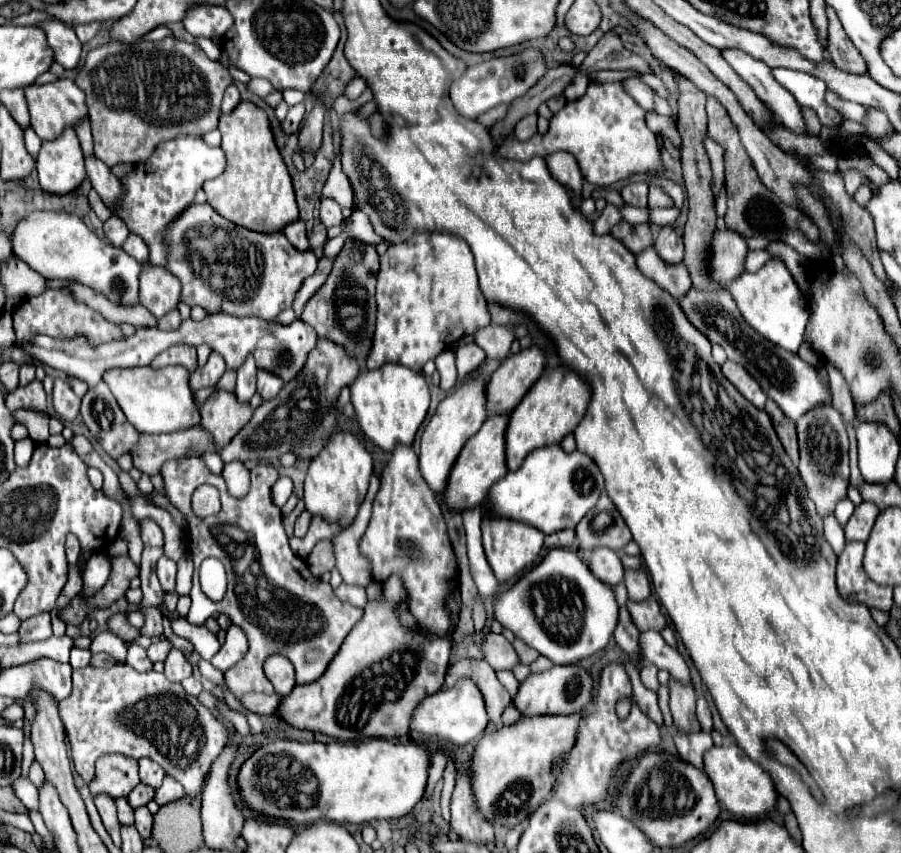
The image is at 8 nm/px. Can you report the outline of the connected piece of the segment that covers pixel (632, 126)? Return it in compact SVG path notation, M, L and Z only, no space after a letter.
M589 83L583 97L567 103L549 121L547 135L535 133L529 141L505 141L499 149L503 157L529 159L533 155L547 157L553 151L569 151L581 165L583 177L595 185L611 185L631 173L659 169L661 149L655 133L645 125L645 111L627 95L621 83Z

